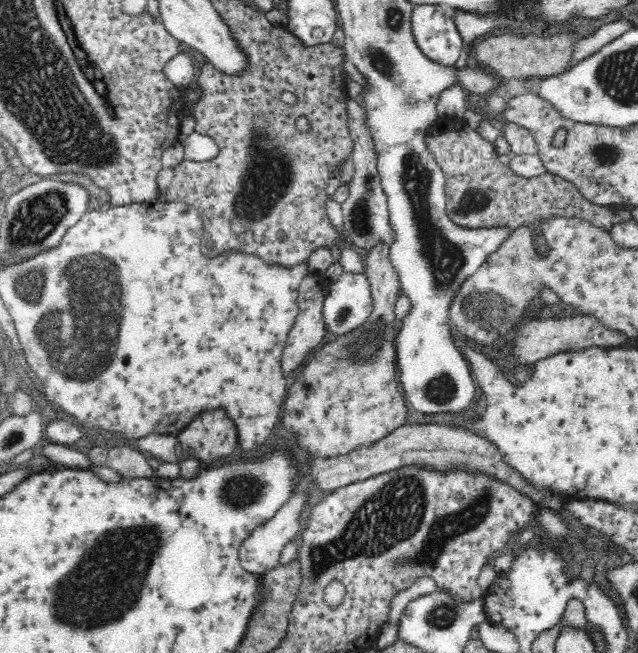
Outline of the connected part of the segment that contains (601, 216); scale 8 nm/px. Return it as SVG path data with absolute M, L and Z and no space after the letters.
M439 117L430 128L430 151L436 156L438 165L446 174L445 212L454 224L470 230L510 229L512 232L528 221L538 220L538 216L580 216L592 224L611 229L614 216L619 213L616 205L598 205L584 197L581 189L556 174L547 173L532 179L519 178L498 160L492 142L467 126L464 120Z

